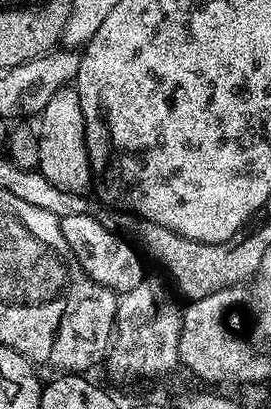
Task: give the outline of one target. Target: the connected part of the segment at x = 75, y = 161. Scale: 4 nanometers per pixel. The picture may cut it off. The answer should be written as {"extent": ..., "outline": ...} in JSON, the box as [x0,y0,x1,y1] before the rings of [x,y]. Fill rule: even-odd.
{"extent":[38,85,92,194],"outline":[[[74,85],[53,92],[49,104],[45,104],[43,113],[38,119],[40,158],[38,169],[49,180],[49,184],[57,184],[65,192],[83,194],[92,185],[91,165],[85,144],[85,120],[81,116],[81,100]]]}

